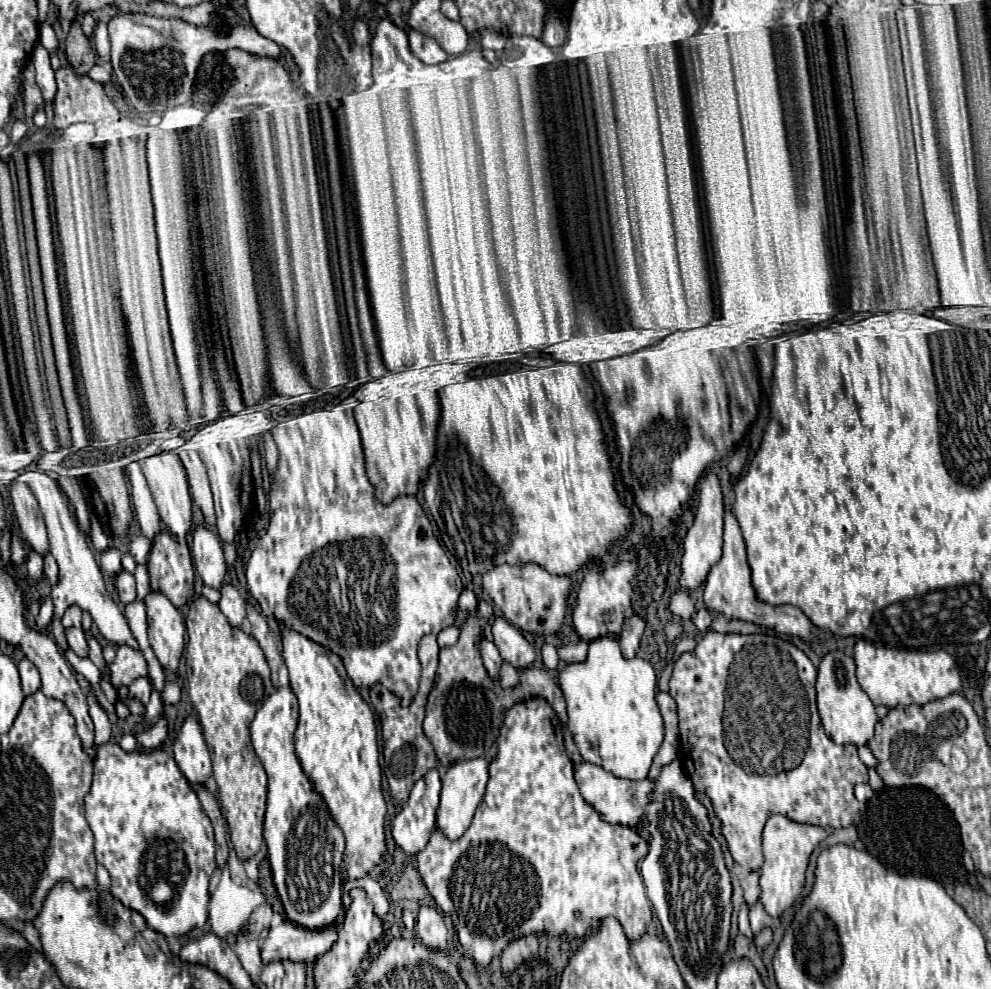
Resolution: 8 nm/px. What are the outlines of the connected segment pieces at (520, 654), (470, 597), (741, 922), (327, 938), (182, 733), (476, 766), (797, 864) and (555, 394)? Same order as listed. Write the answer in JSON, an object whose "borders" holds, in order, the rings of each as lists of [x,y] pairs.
{"borders":[[[[497,617],[493,621],[493,643],[497,645],[503,661],[511,663],[515,669],[529,669],[535,661],[535,649],[523,637],[519,629],[515,629],[505,619]]],[[[465,589],[465,591],[461,593],[461,597],[459,597],[459,609],[465,611],[465,613],[471,613],[471,611],[475,611],[475,607],[477,607],[475,593],[473,593],[471,589]]],[[[743,905],[743,907],[741,907],[741,911],[739,911],[738,927],[739,933],[748,938],[753,938],[754,935],[749,923],[749,907],[747,907],[747,905]]],[[[341,919],[337,925],[323,929],[307,929],[291,921],[283,921],[269,929],[269,937],[261,945],[261,959],[265,963],[279,959],[315,963],[317,957],[325,955],[333,947],[341,927]]],[[[193,715],[185,717],[173,743],[173,753],[179,769],[191,785],[195,785],[195,781],[207,781],[211,775],[209,749],[203,739],[203,729]]],[[[485,757],[453,763],[443,777],[441,805],[437,811],[437,829],[443,829],[443,833],[447,833],[447,837],[451,837],[451,839],[461,837],[465,833],[467,825],[471,823],[471,817],[473,817],[479,801],[483,799],[487,779],[489,779],[489,761]]],[[[771,815],[765,831],[763,831],[763,867],[761,867],[761,897],[759,901],[763,903],[765,911],[771,917],[779,917],[787,907],[791,907],[801,893],[803,881],[805,881],[805,869],[809,855],[813,853],[815,845],[821,843],[827,837],[827,831],[823,827],[813,827],[813,825],[801,825],[791,821],[785,815]]],[[[555,363],[553,367],[547,367],[547,369],[519,369],[513,373],[469,379],[465,383],[455,383],[439,389],[441,419],[437,429],[437,455],[433,465],[427,471],[427,477],[423,479],[425,505],[429,507],[445,541],[449,539],[451,551],[453,551],[453,541],[463,541],[471,573],[483,573],[485,569],[489,571],[503,563],[509,563],[509,565],[535,563],[551,575],[567,575],[577,571],[581,565],[585,565],[587,559],[599,559],[615,539],[627,533],[627,527],[631,525],[631,515],[629,515],[629,509],[625,509],[619,503],[619,497],[615,493],[609,457],[601,441],[603,439],[601,423],[593,411],[589,389],[591,385],[585,381],[581,367],[573,363]]]]}

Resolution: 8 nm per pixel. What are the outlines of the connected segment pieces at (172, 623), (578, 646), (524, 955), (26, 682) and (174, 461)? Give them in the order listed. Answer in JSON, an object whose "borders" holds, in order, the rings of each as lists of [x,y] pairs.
{"borders":[[[[149,593],[145,599],[149,645],[165,671],[175,671],[185,647],[185,621],[179,609],[165,597]]],[[[579,641],[575,645],[559,647],[559,659],[563,659],[565,663],[583,663],[583,661],[587,661],[587,643]]],[[[523,937],[511,941],[511,945],[507,945],[507,949],[505,949],[503,955],[501,955],[503,971],[505,971],[505,973],[515,971],[515,969],[517,969],[525,959],[529,959],[529,957],[531,957],[531,951],[529,951],[529,947],[527,947],[527,943],[525,943]]],[[[25,657],[19,661],[19,673],[21,673],[21,685],[25,695],[33,695],[41,689],[41,675],[39,669]]],[[[163,451],[159,455],[147,457],[139,461],[141,471],[149,483],[149,489],[153,493],[153,501],[159,509],[161,521],[167,525],[167,529],[177,537],[177,539],[185,539],[185,535],[189,533],[189,529],[193,527],[193,517],[191,517],[191,497],[189,497],[189,485],[187,485],[187,473],[181,465],[181,459],[171,453],[171,451]]]]}

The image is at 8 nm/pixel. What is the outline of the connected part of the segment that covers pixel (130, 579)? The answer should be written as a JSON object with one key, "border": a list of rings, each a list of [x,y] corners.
{"border":[[[121,571],[115,579],[115,587],[117,587],[117,593],[119,593],[119,599],[123,605],[127,603],[133,603],[137,599],[137,591],[135,591],[135,577],[133,573],[127,573],[127,571]]]}

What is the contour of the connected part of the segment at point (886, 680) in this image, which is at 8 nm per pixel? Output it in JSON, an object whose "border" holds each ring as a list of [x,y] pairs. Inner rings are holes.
{"border":[[[858,639],[855,645],[857,681],[875,705],[897,707],[897,705],[925,705],[933,699],[959,693],[961,671],[957,657],[947,651],[899,651],[899,648],[878,646],[866,639]]]}

